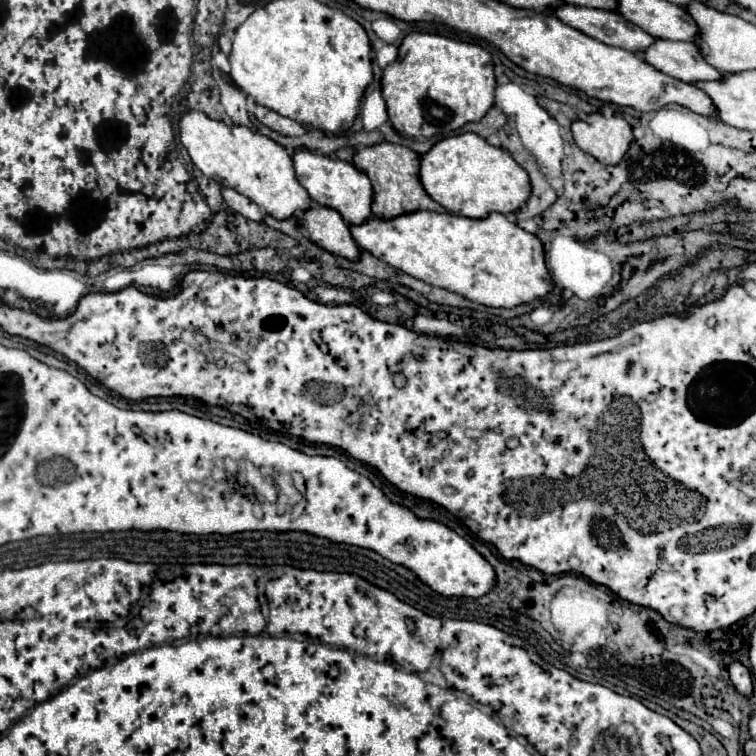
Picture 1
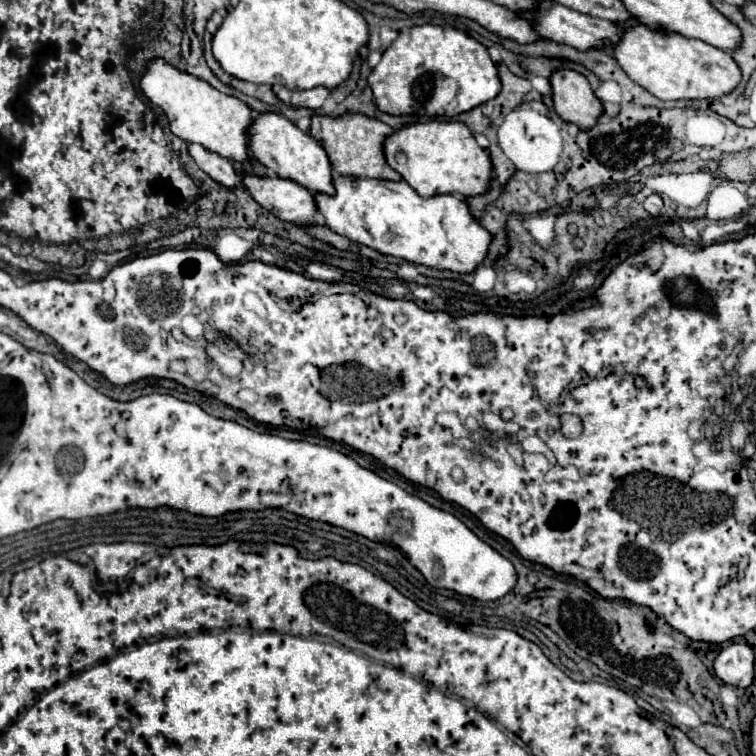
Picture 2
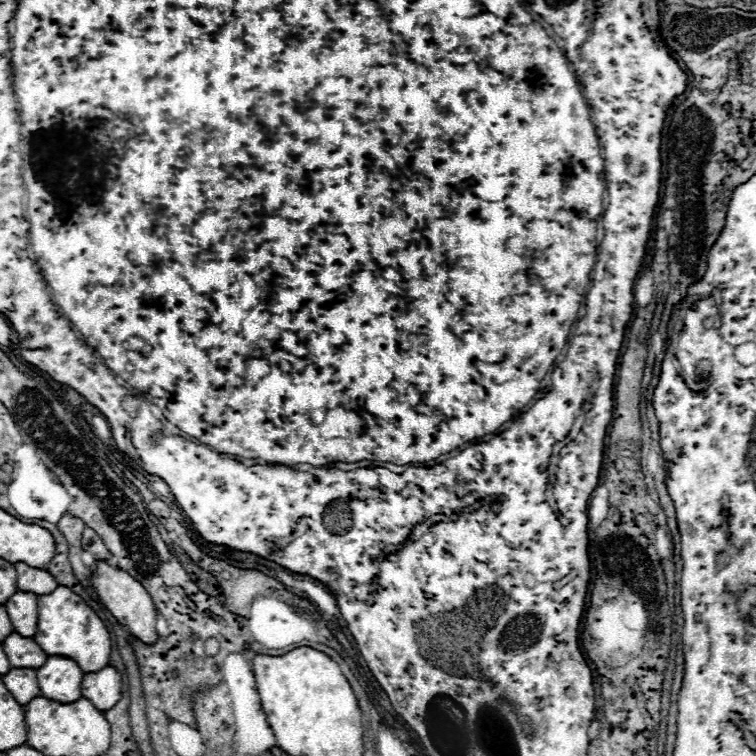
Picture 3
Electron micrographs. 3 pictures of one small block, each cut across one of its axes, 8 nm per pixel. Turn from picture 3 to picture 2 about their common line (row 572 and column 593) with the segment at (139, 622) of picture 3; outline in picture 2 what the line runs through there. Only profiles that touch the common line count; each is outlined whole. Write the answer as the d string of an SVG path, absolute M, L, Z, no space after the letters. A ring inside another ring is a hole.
M558 70L550 78L556 114L582 130L592 130L604 112L602 102L594 96L590 82L574 70Z

